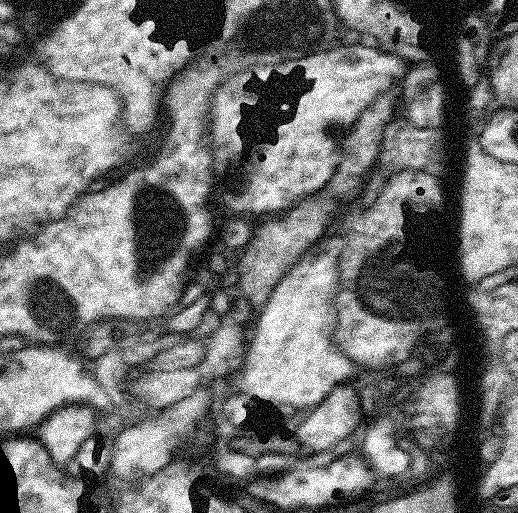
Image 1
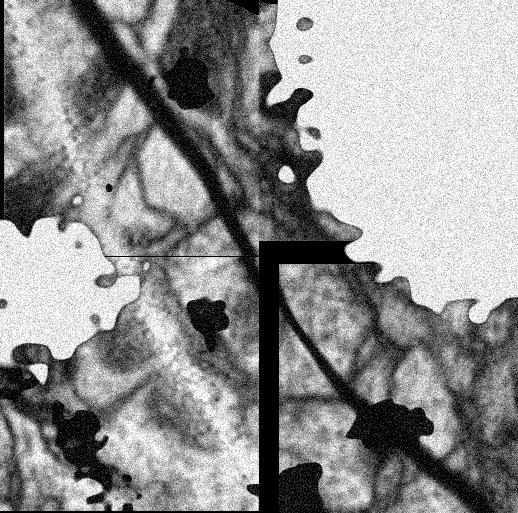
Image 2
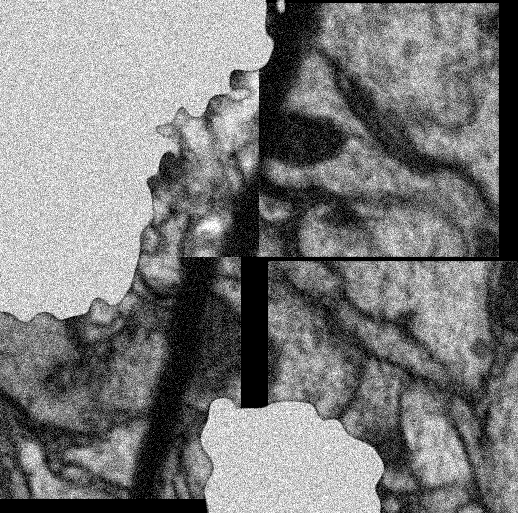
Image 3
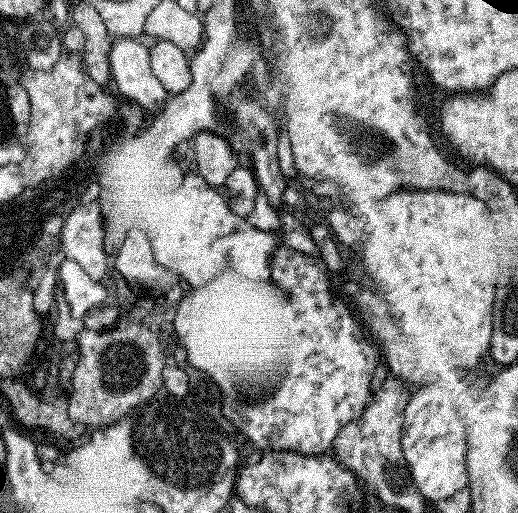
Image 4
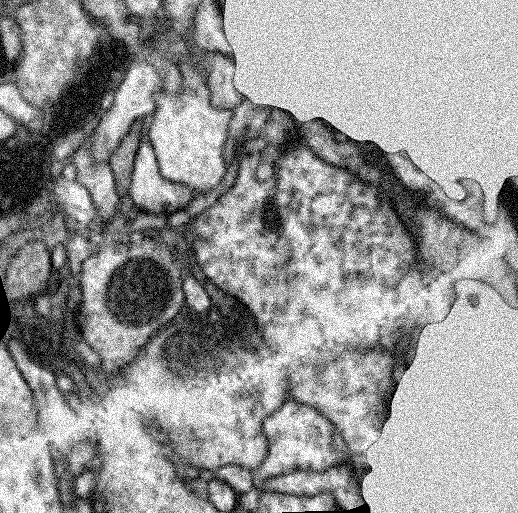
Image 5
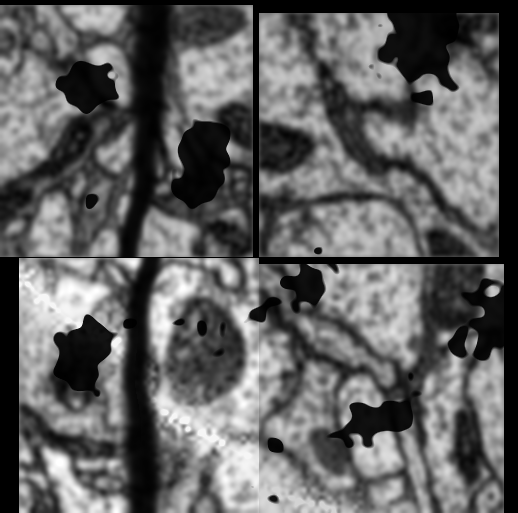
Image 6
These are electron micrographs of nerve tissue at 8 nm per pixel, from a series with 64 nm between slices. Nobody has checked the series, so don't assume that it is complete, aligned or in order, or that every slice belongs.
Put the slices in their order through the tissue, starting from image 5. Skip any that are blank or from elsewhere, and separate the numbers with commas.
5, 2, 4, 6, 3, 1

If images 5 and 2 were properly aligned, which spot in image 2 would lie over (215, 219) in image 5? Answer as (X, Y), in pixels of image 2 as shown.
(195, 248)

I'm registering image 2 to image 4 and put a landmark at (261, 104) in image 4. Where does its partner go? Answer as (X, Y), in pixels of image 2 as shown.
(214, 73)

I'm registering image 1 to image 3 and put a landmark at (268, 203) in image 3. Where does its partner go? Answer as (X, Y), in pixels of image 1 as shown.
(232, 236)

